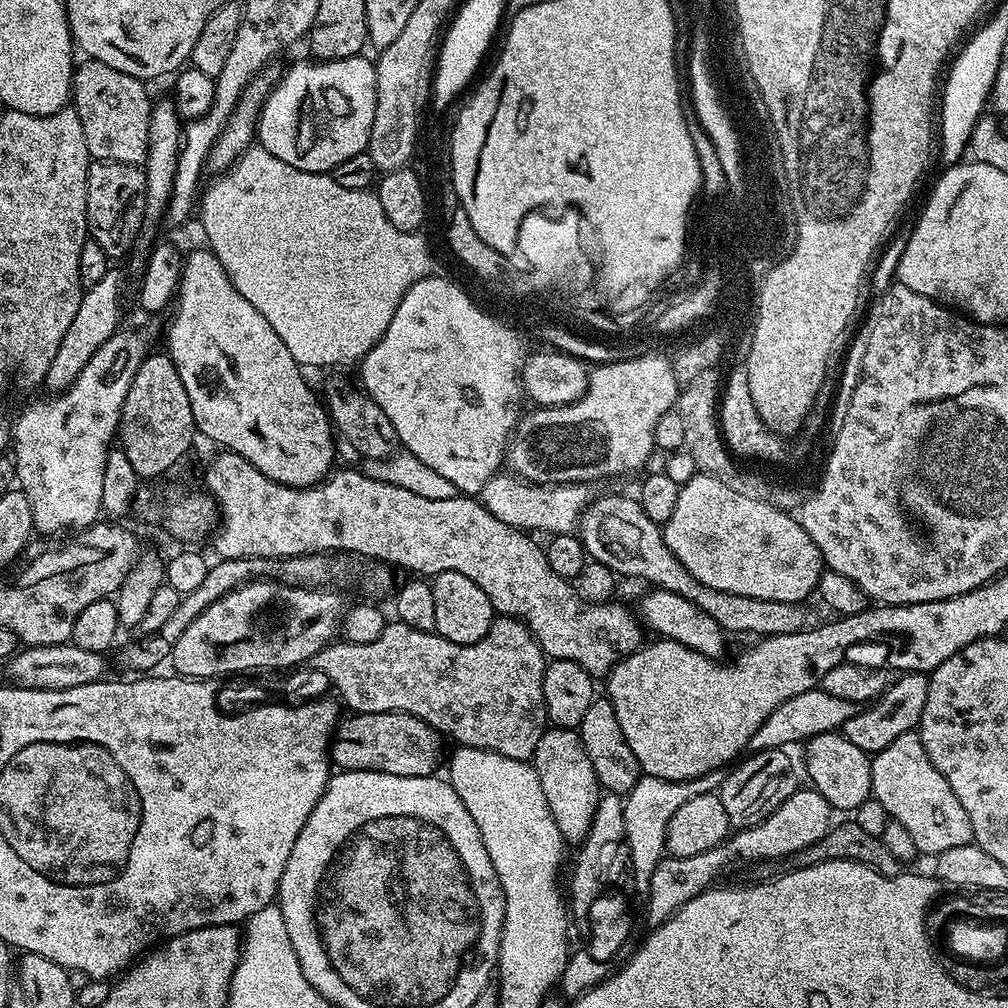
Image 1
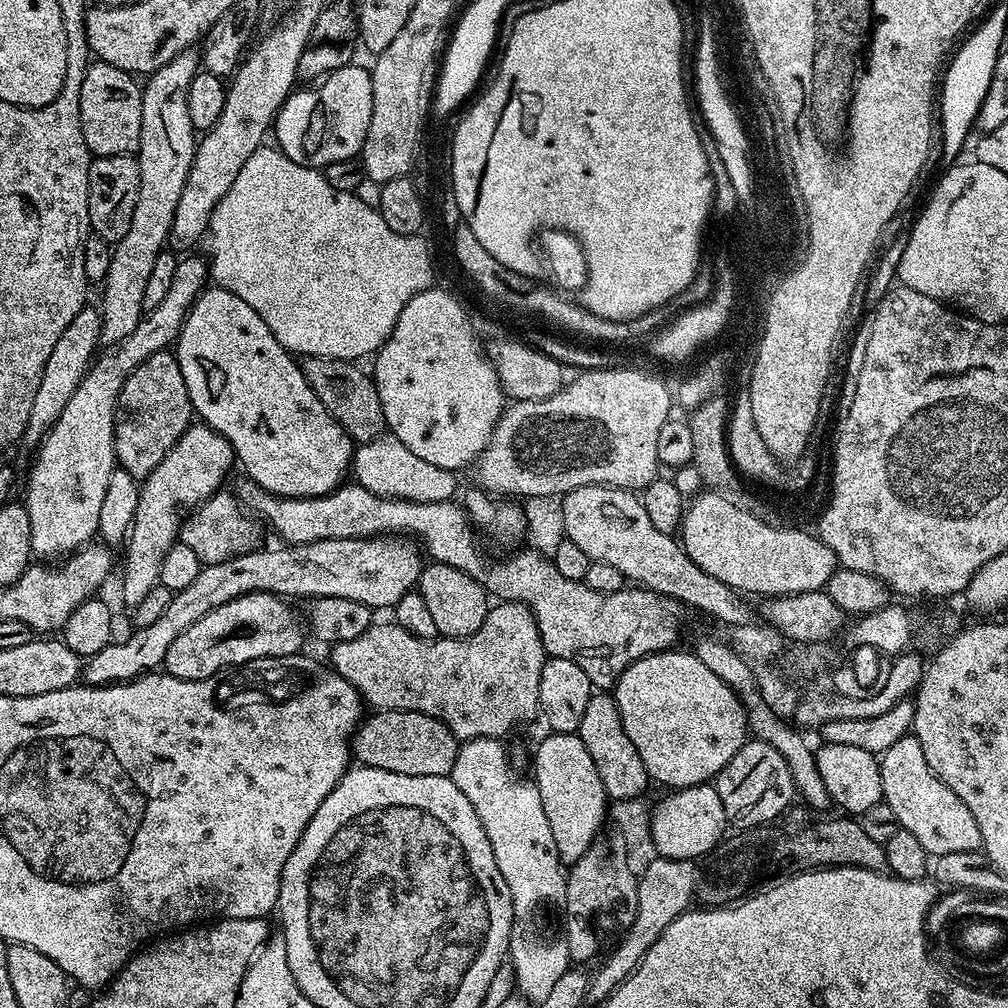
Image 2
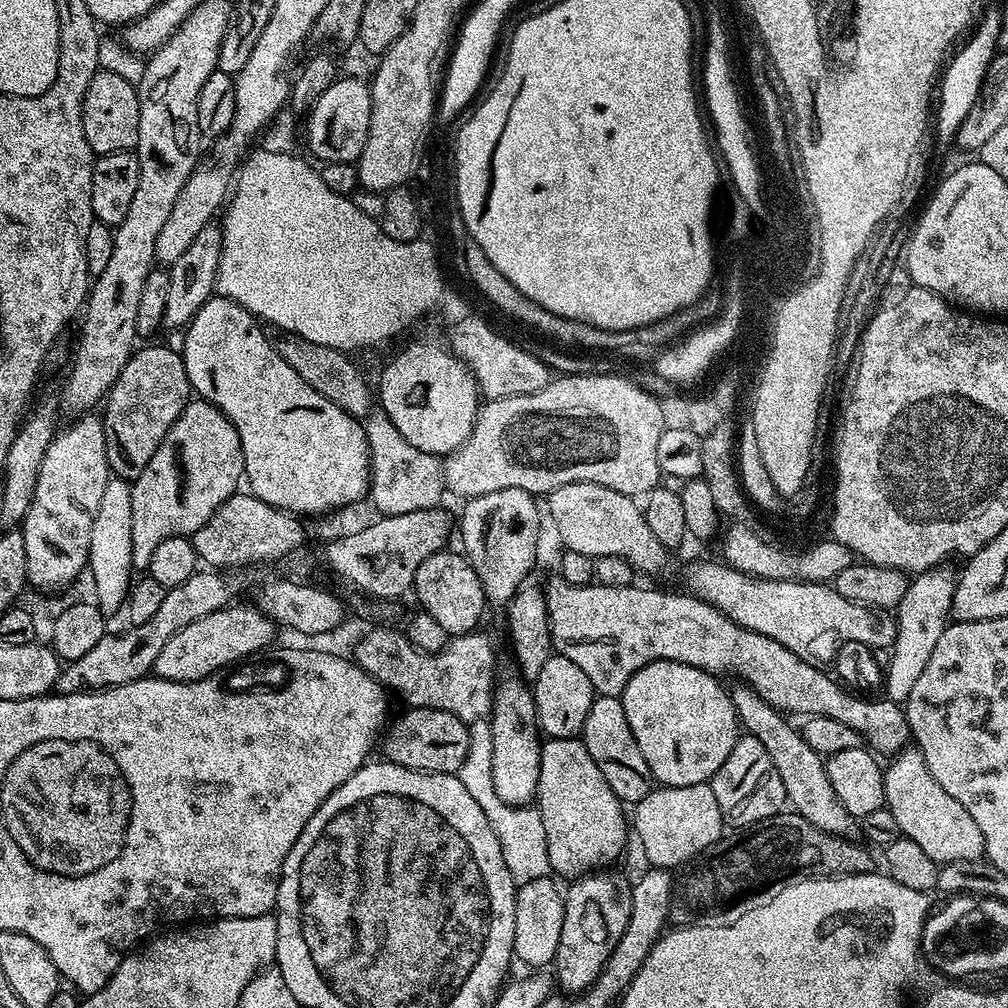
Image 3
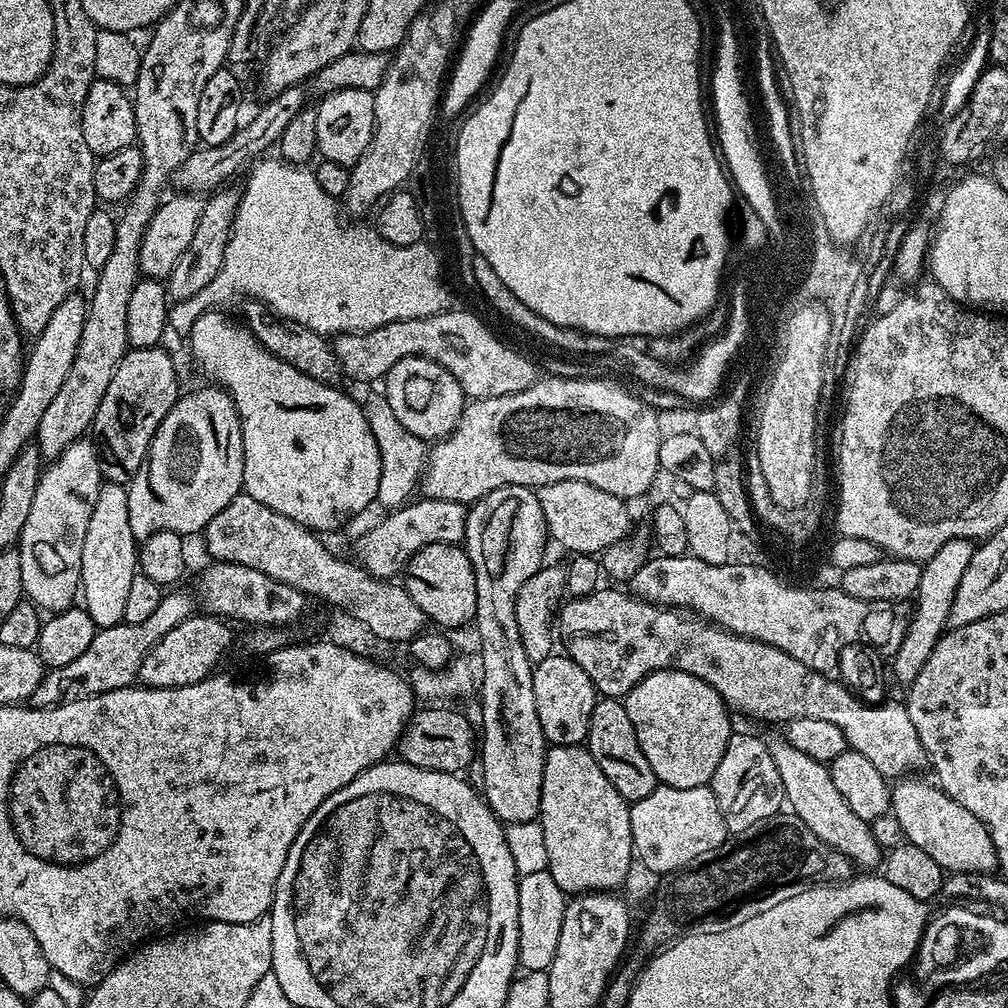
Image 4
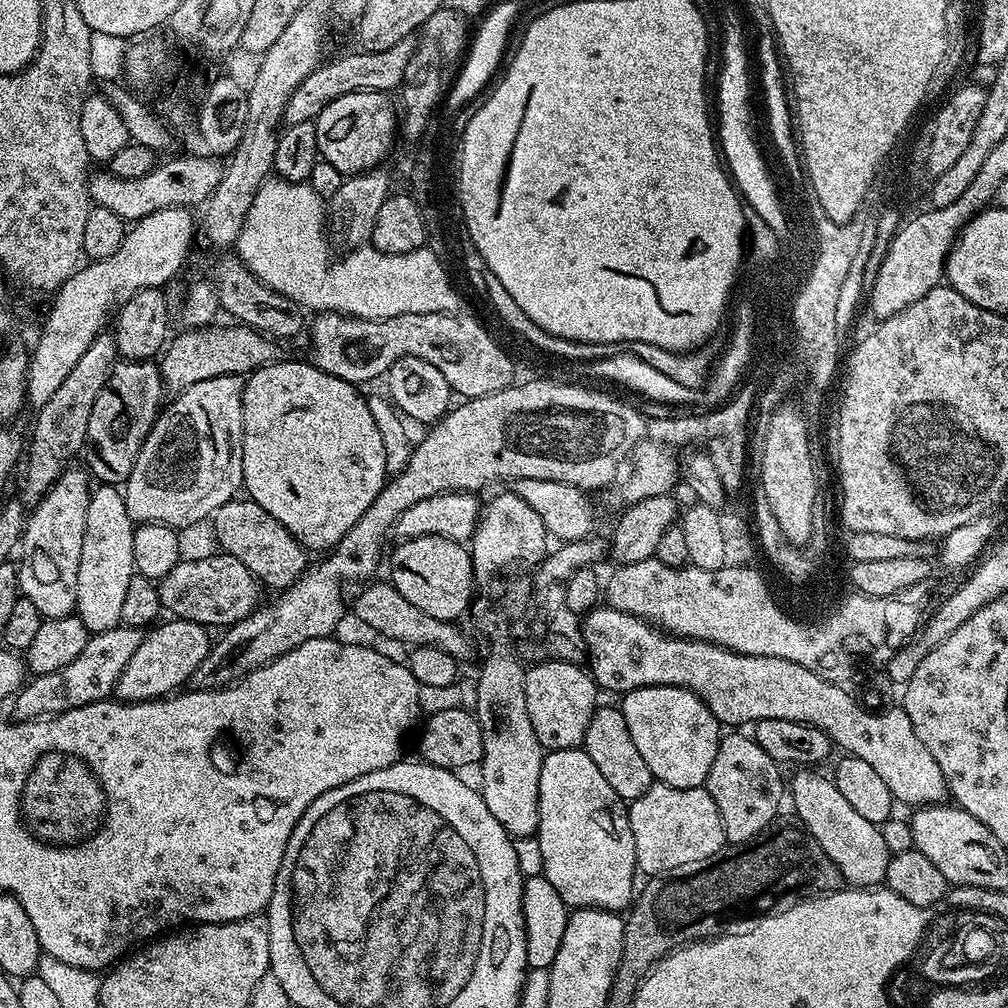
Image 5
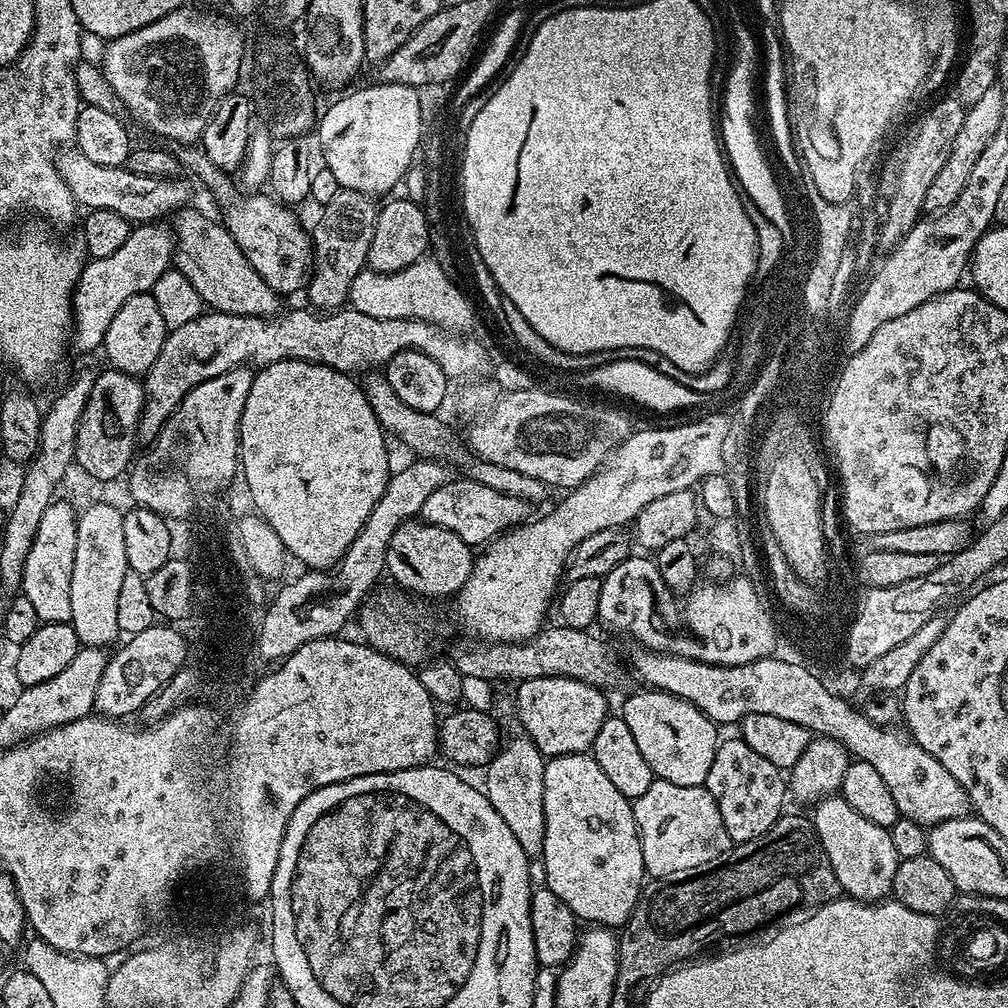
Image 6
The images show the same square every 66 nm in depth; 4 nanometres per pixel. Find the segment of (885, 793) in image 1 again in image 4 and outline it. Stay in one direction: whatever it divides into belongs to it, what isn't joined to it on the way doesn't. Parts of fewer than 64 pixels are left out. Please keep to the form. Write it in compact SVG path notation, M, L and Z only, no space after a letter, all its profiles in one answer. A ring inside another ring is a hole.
M904 778L900 785L892 788L891 815L898 818L902 826L905 841L918 850L926 850L934 862L943 868L945 873L973 872L974 874L995 873L1000 867L998 854L986 826L966 806L958 806L935 783L927 784L920 778Z

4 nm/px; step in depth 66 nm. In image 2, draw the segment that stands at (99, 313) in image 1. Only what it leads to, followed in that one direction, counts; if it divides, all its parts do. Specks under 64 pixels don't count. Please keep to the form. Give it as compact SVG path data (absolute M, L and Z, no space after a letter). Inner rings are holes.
M85 306L78 314L74 314L74 322L70 322L70 326L66 326L66 330L62 330L58 343L54 345L54 351L50 354L50 359L46 361L46 370L42 370L42 382L38 386L34 406L30 406L30 422L26 422L26 430L22 437L22 444L25 444L29 450L35 449L39 445L54 426L58 414L62 414L62 410L66 410L66 402L70 402L70 398L74 398L74 390L78 390L82 378L88 373L99 341L99 311L95 307Z

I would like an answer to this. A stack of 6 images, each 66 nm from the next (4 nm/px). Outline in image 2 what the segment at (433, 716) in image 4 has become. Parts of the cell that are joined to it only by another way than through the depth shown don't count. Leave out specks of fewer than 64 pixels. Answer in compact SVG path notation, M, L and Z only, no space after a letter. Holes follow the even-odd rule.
M376 710L361 719L350 752L357 765L411 776L451 776L461 741L439 720L421 712Z

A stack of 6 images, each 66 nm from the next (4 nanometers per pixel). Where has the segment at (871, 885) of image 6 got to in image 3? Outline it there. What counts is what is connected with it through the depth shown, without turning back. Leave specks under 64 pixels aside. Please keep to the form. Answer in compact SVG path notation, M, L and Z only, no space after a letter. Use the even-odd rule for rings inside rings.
M740 682L736 686L736 689L731 689L730 695L736 716L740 719L740 727L747 735L758 738L762 746L766 746L766 754L770 754L770 762L774 762L774 767L778 769L782 786L786 786L787 803L791 811L806 818L806 822L818 826L818 830L826 830L835 836L855 837L858 832L857 817L851 816L846 806L838 802L838 794L834 794L834 786L830 786L830 778L826 774L825 757L810 750L803 731L797 725L795 728L785 713L770 706L750 685Z

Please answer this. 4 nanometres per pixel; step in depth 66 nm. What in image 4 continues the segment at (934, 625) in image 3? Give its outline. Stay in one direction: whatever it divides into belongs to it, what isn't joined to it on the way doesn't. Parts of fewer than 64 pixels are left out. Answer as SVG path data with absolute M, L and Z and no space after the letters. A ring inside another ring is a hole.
M951 540L946 542L946 546L942 546L942 550L938 550L938 554L934 554L929 560L923 561L920 569L920 581L918 582L918 590L914 597L914 605L916 609L910 612L908 629L902 638L902 646L898 646L898 650L891 657L892 668L890 664L890 672L896 675L896 680L901 686L907 686L914 682L914 678L918 678L918 673L922 670L922 666L926 666L926 658L930 658L930 654L934 650L934 646L940 637L944 635L948 628L948 618L950 616L950 606L954 606L954 594L958 590L958 582L962 582L962 574L966 574L966 566L970 566L970 558L974 551L974 544L971 540Z

